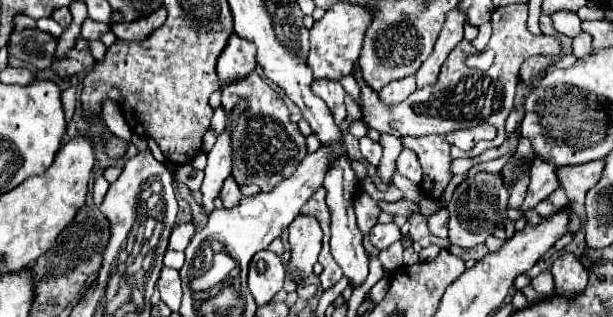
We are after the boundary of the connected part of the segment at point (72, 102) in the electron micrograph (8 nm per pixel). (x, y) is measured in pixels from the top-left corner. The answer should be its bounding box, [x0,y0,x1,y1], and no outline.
[61,75,79,124]

